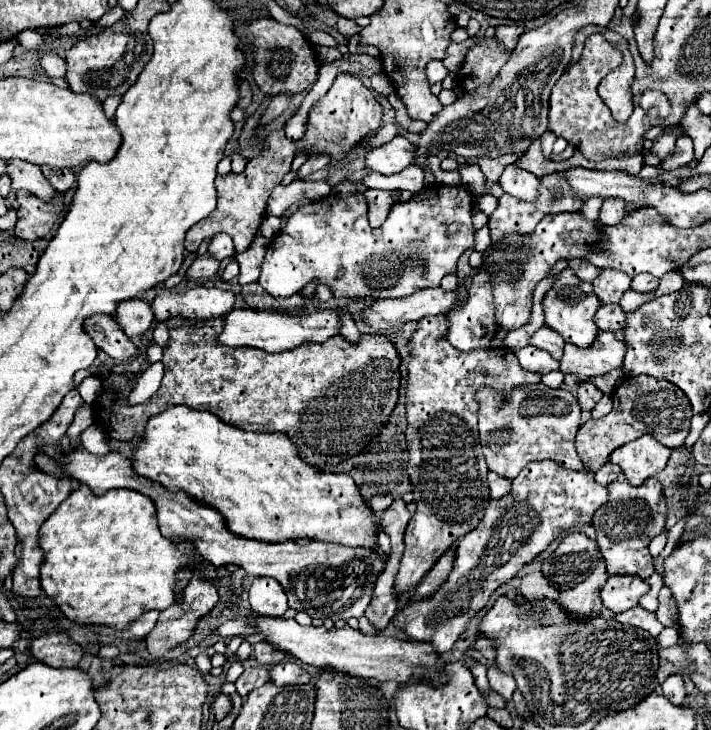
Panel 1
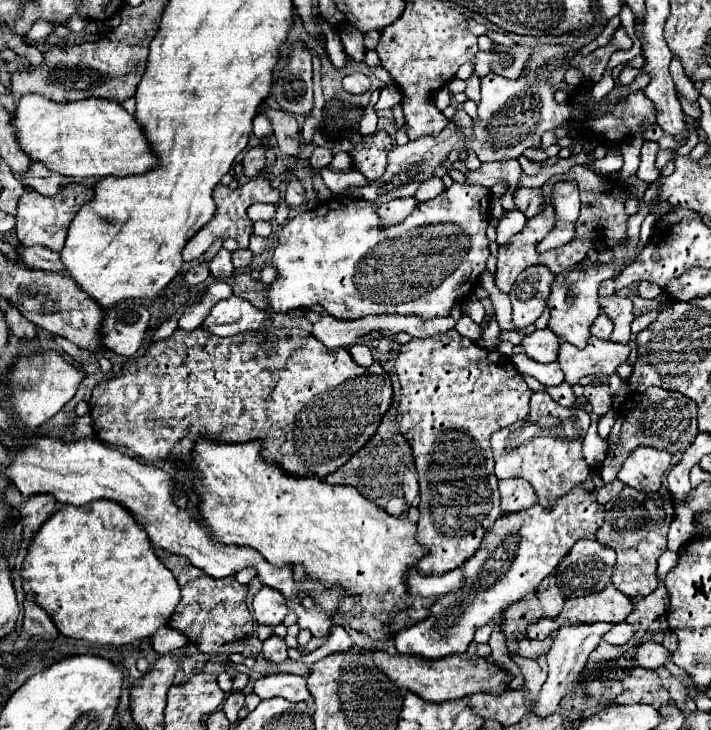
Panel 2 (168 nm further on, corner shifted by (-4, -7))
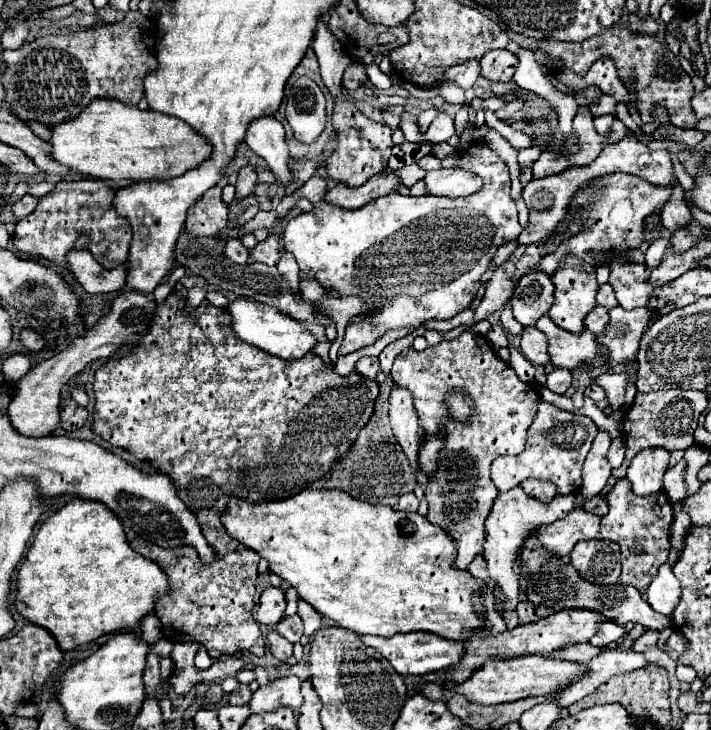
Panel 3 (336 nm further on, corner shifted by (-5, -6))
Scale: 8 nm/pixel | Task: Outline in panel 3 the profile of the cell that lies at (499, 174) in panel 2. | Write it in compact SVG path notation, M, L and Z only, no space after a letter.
M458 168L428 172L424 182L426 182L426 194L448 196L448 198L470 196L483 186L480 176L468 170L458 170Z

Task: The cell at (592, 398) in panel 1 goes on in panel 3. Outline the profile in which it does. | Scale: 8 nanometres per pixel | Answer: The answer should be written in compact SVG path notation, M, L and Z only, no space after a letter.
M610 372L608 374L600 374L596 378L596 384L606 390L606 400L610 402L610 406L614 410L618 410L624 404L628 380L630 380L628 374L610 374Z

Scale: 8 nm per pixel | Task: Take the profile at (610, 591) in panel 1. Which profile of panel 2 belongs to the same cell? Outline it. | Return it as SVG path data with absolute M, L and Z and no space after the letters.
M605 587L605 591L585 595L579 599L567 599L563 611L553 619L539 619L535 625L529 625L529 639L545 639L551 631L573 625L573 623L595 623L595 621L611 621L619 623L629 617L635 609L635 601L617 591L615 587Z

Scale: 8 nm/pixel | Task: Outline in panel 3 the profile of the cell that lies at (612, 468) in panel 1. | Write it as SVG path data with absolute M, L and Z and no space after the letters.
M598 494L598 496L586 500L584 510L592 512L592 514L596 514L596 516L604 516L604 514L608 512L608 502L606 502L606 498L604 498L602 494Z

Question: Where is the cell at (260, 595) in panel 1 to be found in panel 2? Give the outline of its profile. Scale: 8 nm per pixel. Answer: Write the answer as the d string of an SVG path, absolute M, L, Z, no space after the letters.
M261 587L261 591L253 599L253 617L261 625L281 625L285 615L289 613L285 597L277 589Z

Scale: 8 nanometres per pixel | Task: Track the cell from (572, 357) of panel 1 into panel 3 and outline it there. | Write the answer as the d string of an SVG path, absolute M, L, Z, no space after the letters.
M548 314L539 318L536 328L546 334L548 344L551 344L548 354L554 366L572 370L582 364L602 366L608 360L608 354L600 352L600 346L594 342L594 334L590 334L590 330L584 330L580 334L566 332L562 328L558 328L548 318Z

